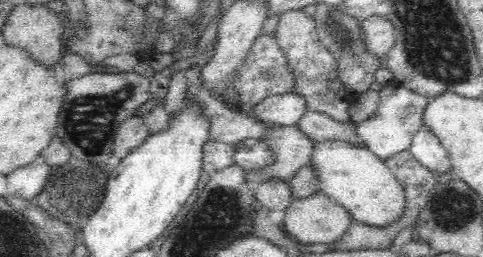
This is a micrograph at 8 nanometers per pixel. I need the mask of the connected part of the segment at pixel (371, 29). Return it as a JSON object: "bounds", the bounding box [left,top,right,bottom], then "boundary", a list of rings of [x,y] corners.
{"bounds":[360,16,395,64],"boundary":[[[373,16],[361,21],[360,29],[366,52],[385,64],[395,42],[392,24],[380,16]]]}

